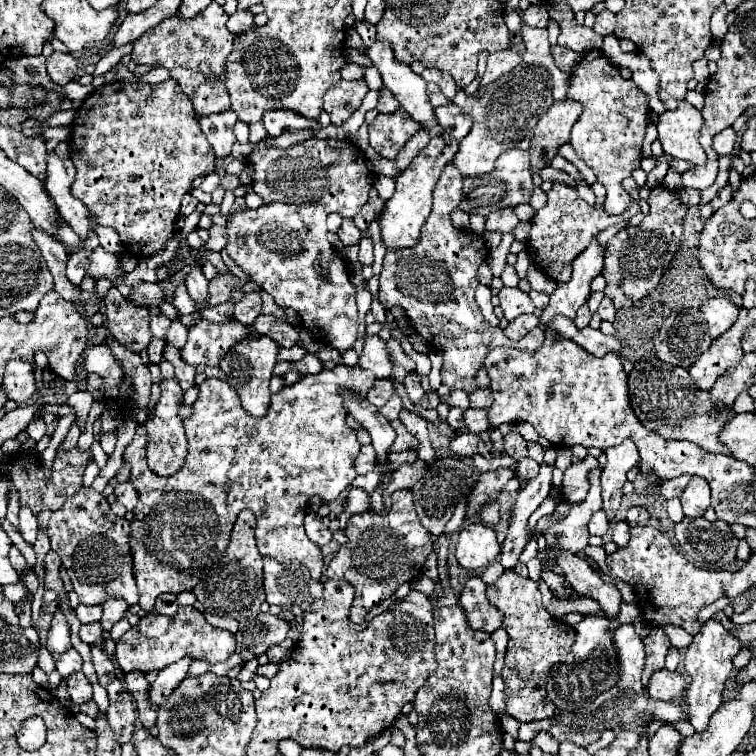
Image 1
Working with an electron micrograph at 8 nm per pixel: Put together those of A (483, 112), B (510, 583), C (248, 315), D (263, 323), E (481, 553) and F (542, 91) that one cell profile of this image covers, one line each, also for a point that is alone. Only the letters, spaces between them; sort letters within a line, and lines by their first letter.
A F
B
C
D
E

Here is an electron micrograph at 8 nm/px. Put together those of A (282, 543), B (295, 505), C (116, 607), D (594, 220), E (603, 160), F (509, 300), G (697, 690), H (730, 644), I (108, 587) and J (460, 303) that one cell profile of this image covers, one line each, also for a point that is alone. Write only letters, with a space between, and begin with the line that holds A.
A B
C
D
E
F
G H
I
J

